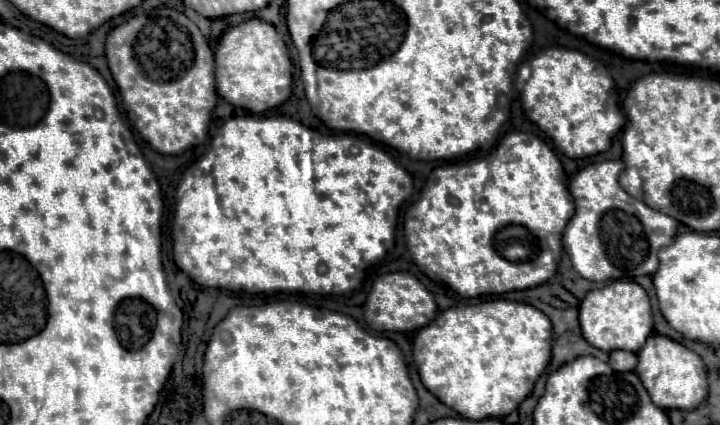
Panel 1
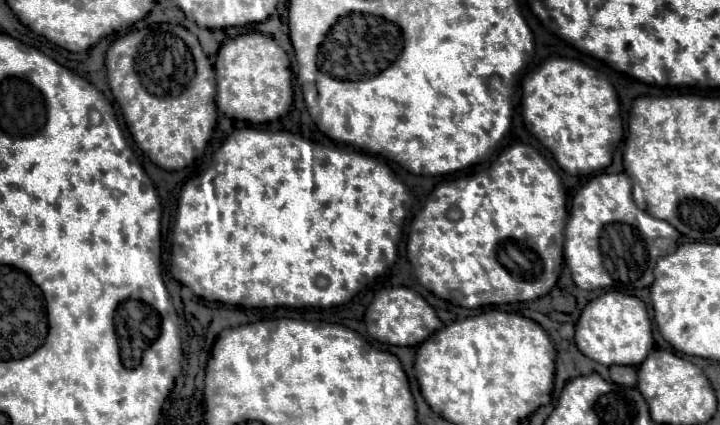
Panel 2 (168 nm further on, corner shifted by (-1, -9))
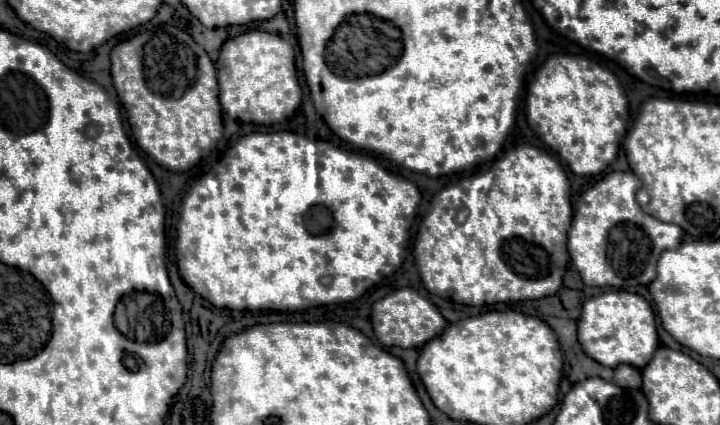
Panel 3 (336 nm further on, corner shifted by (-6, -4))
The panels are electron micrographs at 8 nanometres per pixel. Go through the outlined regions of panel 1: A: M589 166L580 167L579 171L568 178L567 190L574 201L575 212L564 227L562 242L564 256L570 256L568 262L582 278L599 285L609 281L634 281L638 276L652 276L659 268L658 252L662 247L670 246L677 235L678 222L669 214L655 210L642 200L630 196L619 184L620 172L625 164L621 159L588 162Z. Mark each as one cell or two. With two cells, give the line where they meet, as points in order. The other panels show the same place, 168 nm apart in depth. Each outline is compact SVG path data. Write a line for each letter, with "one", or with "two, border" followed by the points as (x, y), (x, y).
A: one

